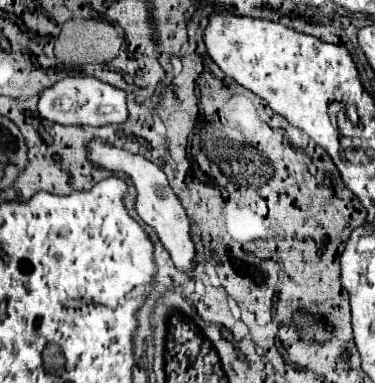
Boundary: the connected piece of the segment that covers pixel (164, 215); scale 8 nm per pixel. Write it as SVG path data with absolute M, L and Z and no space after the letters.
M103 139L89 141L87 149L89 149L87 161L91 165L107 169L107 171L113 171L113 173L125 173L131 179L131 183L135 185L135 191L137 191L137 197L135 197L137 215L157 233L159 241L163 243L163 247L171 255L171 259L173 259L177 269L181 269L181 271L193 269L195 267L195 261L193 261L195 245L193 245L193 241L189 237L189 219L187 219L185 209L181 207L179 199L175 197L173 189L169 187L169 181L167 181L165 173L155 163L145 159L143 155L133 155L133 153L129 153L125 149L119 149L115 145L105 143Z

